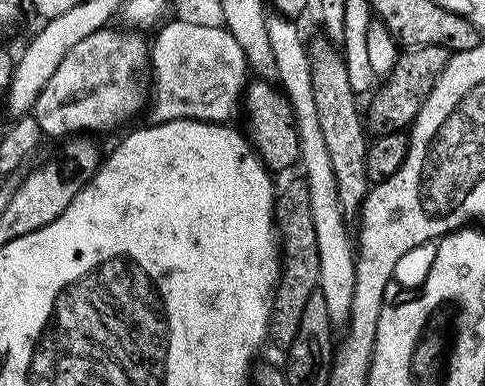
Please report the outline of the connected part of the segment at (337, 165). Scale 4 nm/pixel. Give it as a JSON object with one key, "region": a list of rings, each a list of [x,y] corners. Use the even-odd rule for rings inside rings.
{"region":[[[322,36],[314,43],[309,43],[312,90],[315,92],[320,129],[324,134],[325,147],[328,148],[328,157],[338,185],[339,206],[344,215],[351,216],[361,211],[366,192],[372,185],[366,178],[368,132],[364,127],[363,115],[361,113],[358,115],[359,99],[354,93],[352,84],[348,84],[346,59],[337,49],[330,50],[329,45],[331,43]]]}

